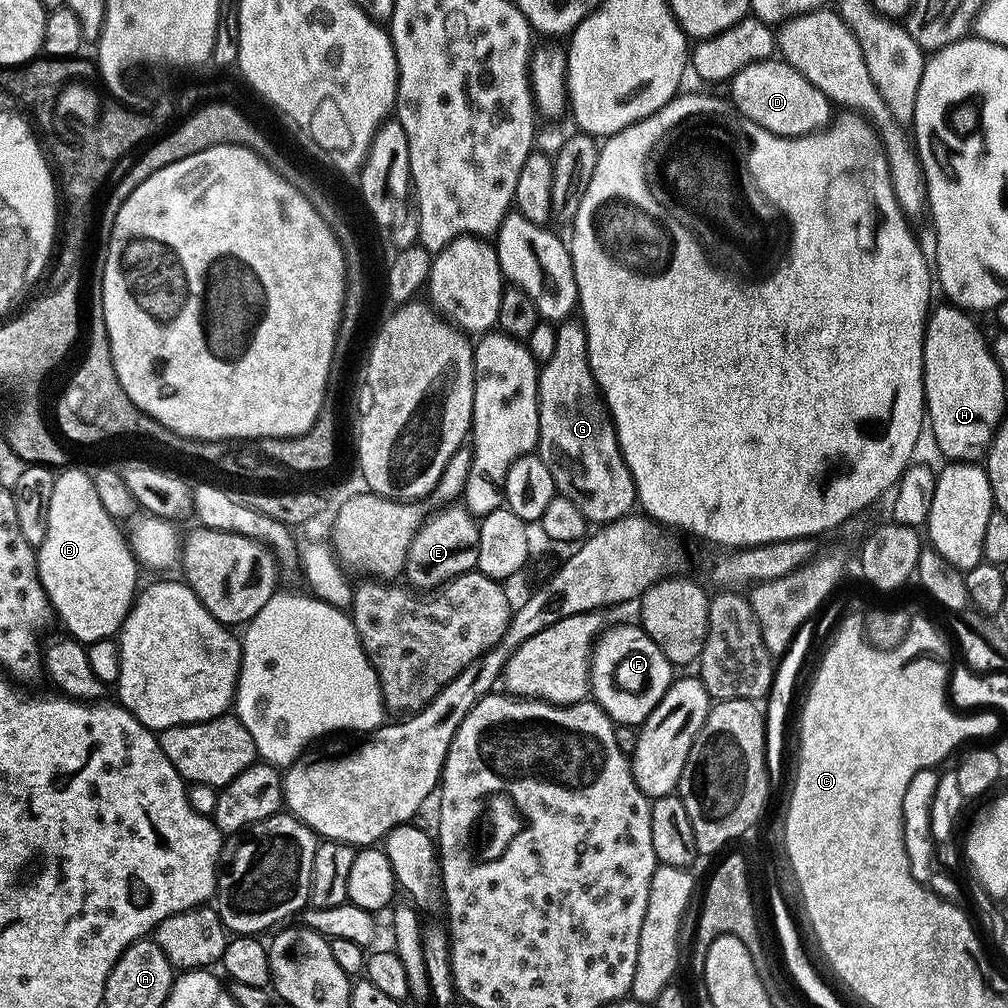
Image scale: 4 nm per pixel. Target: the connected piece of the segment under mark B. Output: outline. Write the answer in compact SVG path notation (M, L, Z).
M72 467L56 472L46 538L38 546L36 569L53 613L64 623L63 631L89 645L119 633L138 595L138 565L121 525L102 506L91 471Z

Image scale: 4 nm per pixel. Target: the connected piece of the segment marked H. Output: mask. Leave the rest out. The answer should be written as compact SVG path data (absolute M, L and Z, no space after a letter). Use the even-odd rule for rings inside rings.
M947 302L941 303L939 306L933 307L928 314L928 325L924 327L924 406L926 409L926 424L932 428L932 436L936 439L936 444L940 447L940 452L945 456L948 462L980 462L985 459L988 448L992 444L992 436L996 433L996 428L1000 425L1001 420L1005 419L1004 412L1004 388L1006 381L1002 378L1002 370L998 366L998 362L992 356L992 349L989 341L984 340L984 336L980 333L980 328L975 324L973 317L965 312L963 308L957 308Z

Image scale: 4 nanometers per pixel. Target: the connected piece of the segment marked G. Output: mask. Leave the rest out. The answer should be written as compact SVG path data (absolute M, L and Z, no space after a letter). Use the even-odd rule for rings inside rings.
M569 318L556 324L554 355L539 369L536 385L540 419L538 455L554 478L557 493L570 498L596 526L629 515L638 504L634 478L624 461L612 415L590 370L588 339L579 319Z

